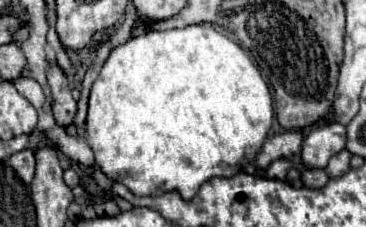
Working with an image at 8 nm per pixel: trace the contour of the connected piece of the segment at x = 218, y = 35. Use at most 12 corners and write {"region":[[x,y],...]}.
{"region":[[218,24],[149,30],[91,86],[95,164],[191,200],[273,106]]}

